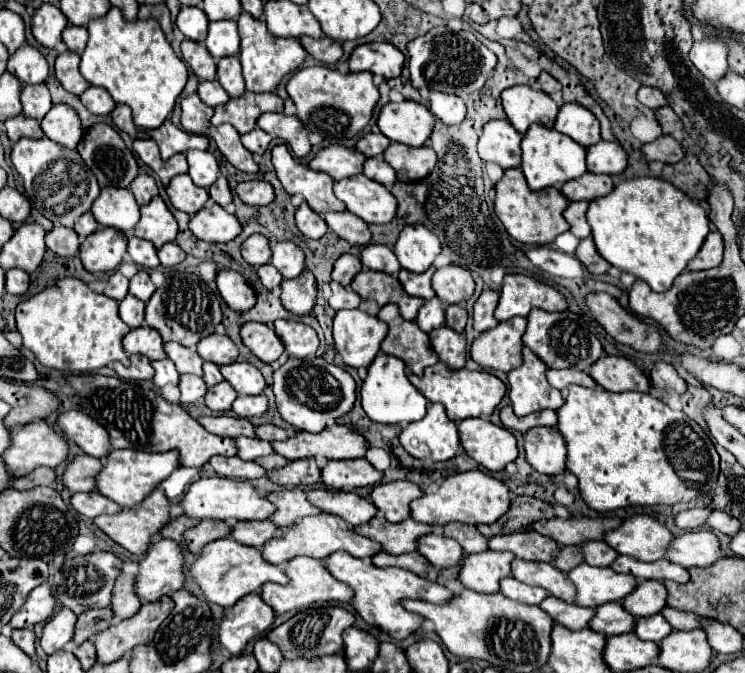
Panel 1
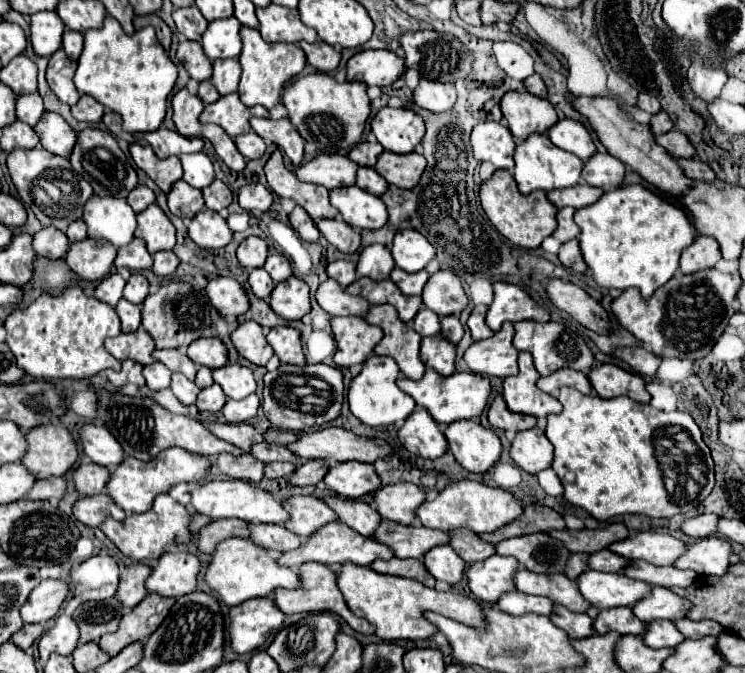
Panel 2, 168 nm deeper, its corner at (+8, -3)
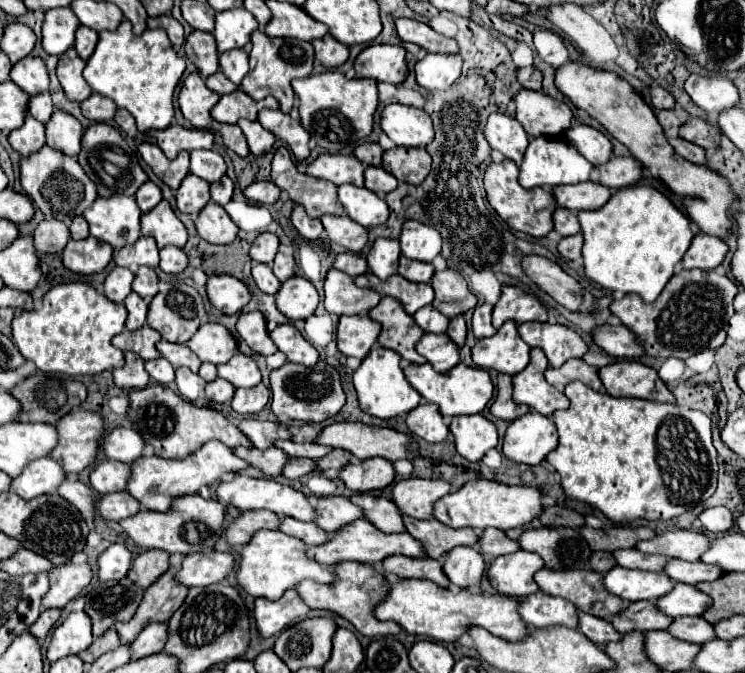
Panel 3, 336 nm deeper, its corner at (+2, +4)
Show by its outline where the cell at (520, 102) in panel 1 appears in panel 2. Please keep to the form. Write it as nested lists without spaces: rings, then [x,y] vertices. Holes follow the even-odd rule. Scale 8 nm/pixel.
[[[529,92],[505,94],[505,98],[501,98],[501,112],[517,142],[523,142],[529,134],[535,132],[547,134],[549,128],[559,120],[555,108],[547,100]]]

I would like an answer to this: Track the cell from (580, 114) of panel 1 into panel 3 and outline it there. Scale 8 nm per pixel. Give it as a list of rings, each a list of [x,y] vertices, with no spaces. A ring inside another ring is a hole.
[[[581,123],[571,125],[565,133],[565,139],[573,147],[577,147],[577,151],[595,167],[607,163],[607,159],[611,157],[611,141],[601,131],[589,125],[581,125]]]

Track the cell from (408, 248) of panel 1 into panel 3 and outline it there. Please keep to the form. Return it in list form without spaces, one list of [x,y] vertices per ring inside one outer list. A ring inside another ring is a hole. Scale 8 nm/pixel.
[[[405,221],[399,237],[401,253],[415,261],[433,261],[441,253],[441,235],[429,225],[419,221]]]

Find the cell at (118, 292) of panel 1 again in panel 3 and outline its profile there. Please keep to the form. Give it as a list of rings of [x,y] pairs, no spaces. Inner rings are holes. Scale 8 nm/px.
[[[115,267],[105,279],[105,297],[115,303],[123,303],[123,299],[131,293],[133,277],[135,275],[129,269]]]

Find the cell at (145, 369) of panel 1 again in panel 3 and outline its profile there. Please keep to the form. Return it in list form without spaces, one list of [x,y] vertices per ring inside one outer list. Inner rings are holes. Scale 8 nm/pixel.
[[[127,351],[125,353],[125,365],[119,369],[113,369],[115,385],[121,389],[143,389],[149,383],[149,375],[145,371],[145,361],[139,359],[139,355]]]

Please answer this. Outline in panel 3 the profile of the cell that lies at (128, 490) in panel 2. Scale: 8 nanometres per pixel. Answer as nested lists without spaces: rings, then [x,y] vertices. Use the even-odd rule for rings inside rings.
[[[207,441],[203,447],[199,447],[197,451],[193,451],[183,459],[163,459],[157,455],[151,457],[143,455],[139,461],[133,461],[131,479],[127,481],[127,491],[131,497],[135,497],[141,503],[141,507],[151,511],[167,511],[175,497],[197,493],[201,487],[215,483],[219,475],[243,471],[247,465],[249,463],[235,457],[227,445],[219,441]]]

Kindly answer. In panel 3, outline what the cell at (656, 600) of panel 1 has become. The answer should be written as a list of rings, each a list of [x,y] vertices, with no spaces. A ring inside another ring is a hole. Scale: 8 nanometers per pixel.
[[[675,583],[675,587],[657,599],[655,603],[665,615],[675,617],[685,617],[685,615],[703,615],[705,609],[711,605],[711,599],[695,589],[693,585],[685,583]]]

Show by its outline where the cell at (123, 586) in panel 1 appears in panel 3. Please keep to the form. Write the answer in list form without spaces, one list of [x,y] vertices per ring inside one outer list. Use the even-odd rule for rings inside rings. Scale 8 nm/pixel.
[[[151,549],[151,551],[143,551],[141,555],[137,555],[131,563],[129,569],[129,579],[137,585],[147,589],[151,583],[155,583],[165,571],[169,569],[169,553],[159,551],[159,549]]]

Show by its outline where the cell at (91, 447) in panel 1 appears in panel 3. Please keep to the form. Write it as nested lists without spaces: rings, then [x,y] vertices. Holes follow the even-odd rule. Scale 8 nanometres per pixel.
[[[115,427],[103,437],[103,451],[107,459],[115,459],[121,463],[133,463],[143,455],[143,439],[135,429]]]

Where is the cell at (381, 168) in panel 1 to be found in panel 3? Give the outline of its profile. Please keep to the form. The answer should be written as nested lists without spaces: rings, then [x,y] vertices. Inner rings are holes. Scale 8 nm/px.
[[[365,167],[365,187],[377,195],[385,195],[397,187],[397,179],[383,167]]]

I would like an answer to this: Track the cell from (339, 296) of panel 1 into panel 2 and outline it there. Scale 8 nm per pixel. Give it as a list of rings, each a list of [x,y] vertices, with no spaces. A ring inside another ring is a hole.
[[[333,278],[325,280],[315,296],[329,316],[363,316],[371,306],[365,298],[347,294]]]

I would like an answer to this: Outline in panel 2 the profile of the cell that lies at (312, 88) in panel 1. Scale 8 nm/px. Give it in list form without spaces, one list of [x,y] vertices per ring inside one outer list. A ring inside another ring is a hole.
[[[315,72],[303,76],[289,84],[283,92],[281,102],[289,110],[289,120],[297,128],[297,132],[311,144],[317,144],[319,152],[325,154],[341,154],[347,156],[349,150],[359,144],[361,134],[365,130],[365,122],[371,114],[367,86],[363,82],[343,82],[339,84],[335,78],[323,72]]]

